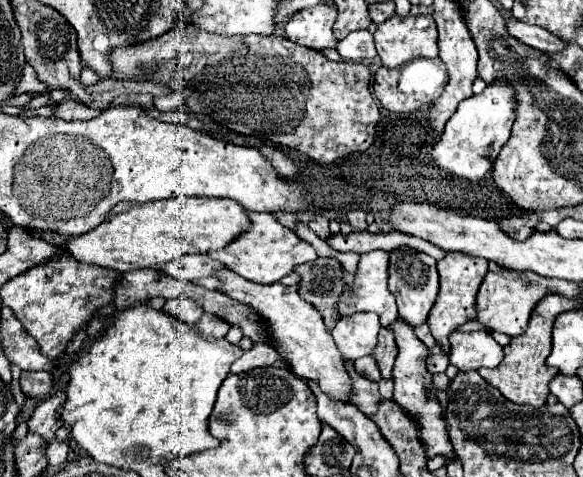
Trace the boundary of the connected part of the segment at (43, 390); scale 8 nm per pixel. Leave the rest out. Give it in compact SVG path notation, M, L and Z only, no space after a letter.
M21 372L21 388L29 398L49 398L55 388L51 372Z

